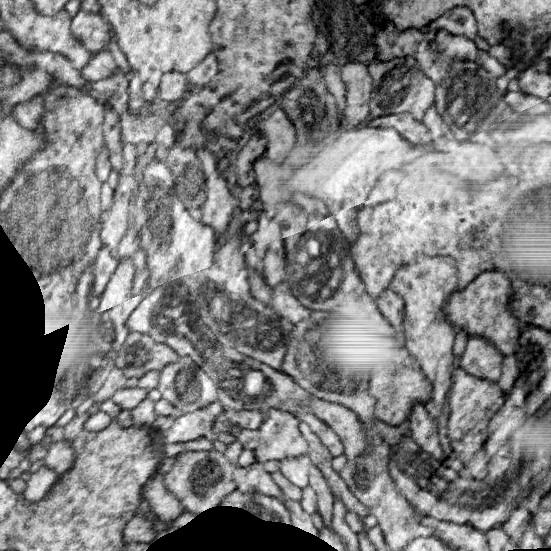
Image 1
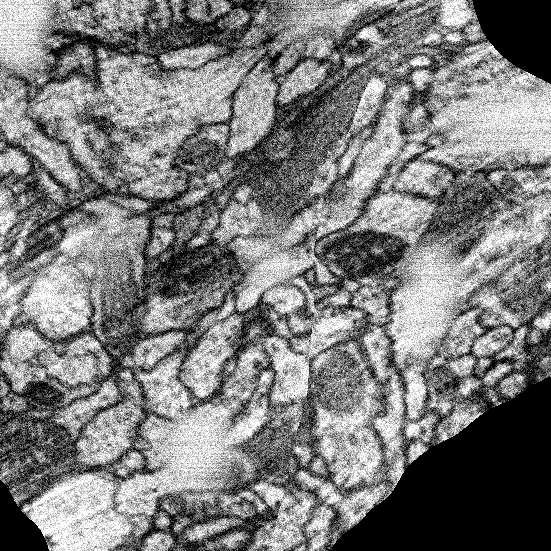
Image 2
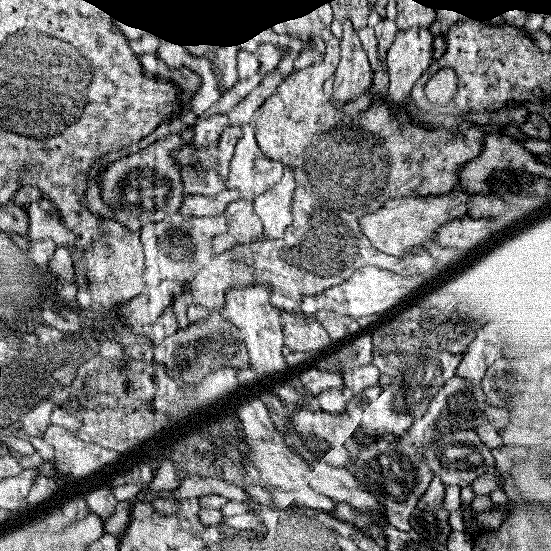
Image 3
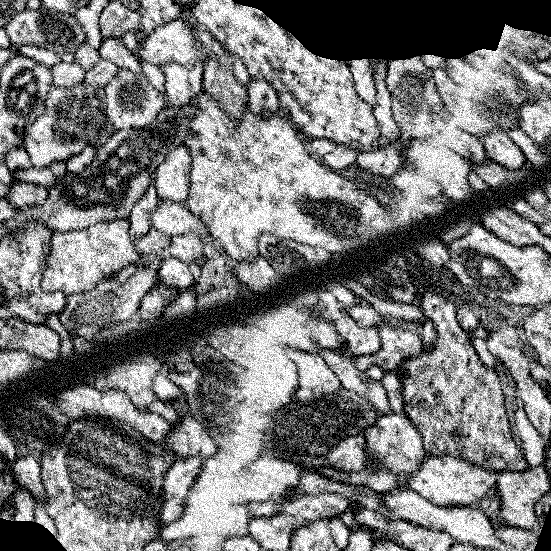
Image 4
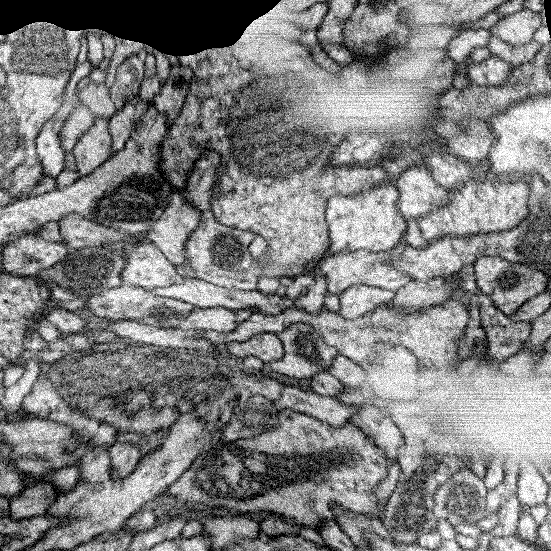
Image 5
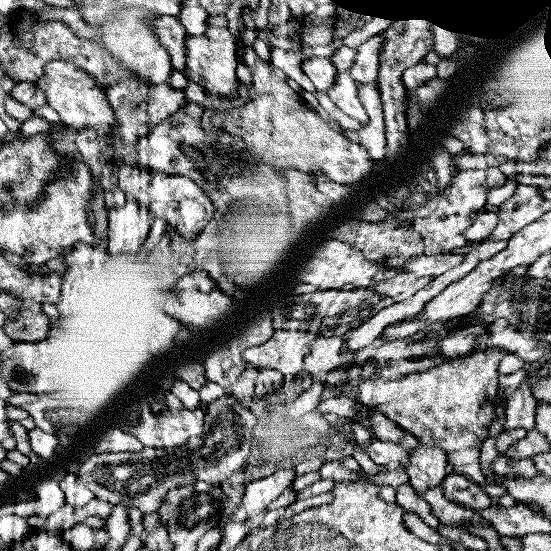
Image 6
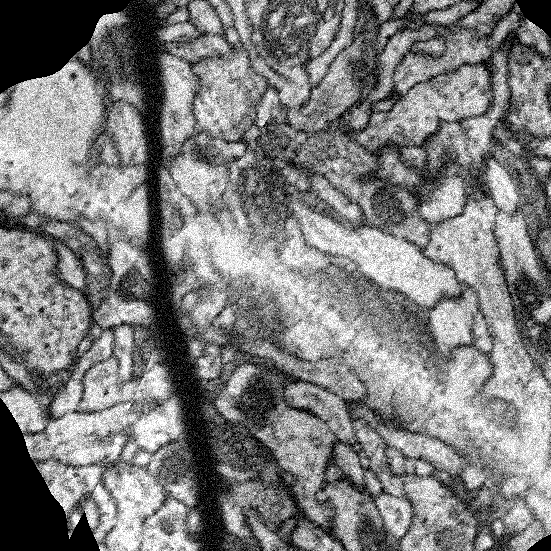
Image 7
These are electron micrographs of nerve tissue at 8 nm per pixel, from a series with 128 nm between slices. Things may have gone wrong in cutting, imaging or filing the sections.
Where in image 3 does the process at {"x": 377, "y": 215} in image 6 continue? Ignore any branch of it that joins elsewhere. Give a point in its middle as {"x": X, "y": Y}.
{"x": 214, "y": 205}

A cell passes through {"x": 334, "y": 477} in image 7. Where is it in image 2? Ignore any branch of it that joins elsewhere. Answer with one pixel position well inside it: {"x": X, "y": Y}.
{"x": 429, "y": 178}

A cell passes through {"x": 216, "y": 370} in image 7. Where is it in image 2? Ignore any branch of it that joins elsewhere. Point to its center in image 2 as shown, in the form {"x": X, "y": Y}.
{"x": 300, "y": 325}

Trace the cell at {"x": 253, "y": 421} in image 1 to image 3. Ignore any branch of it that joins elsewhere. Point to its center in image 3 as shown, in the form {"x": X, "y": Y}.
{"x": 497, "y": 418}

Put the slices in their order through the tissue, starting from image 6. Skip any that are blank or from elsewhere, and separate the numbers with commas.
6, 3, 1, 5, 4, 2, 7

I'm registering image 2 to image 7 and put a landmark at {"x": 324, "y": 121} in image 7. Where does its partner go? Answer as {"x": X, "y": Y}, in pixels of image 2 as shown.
{"x": 92, "y": 205}

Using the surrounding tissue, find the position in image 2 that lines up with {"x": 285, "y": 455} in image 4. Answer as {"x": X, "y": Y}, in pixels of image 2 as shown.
{"x": 462, "y": 249}

